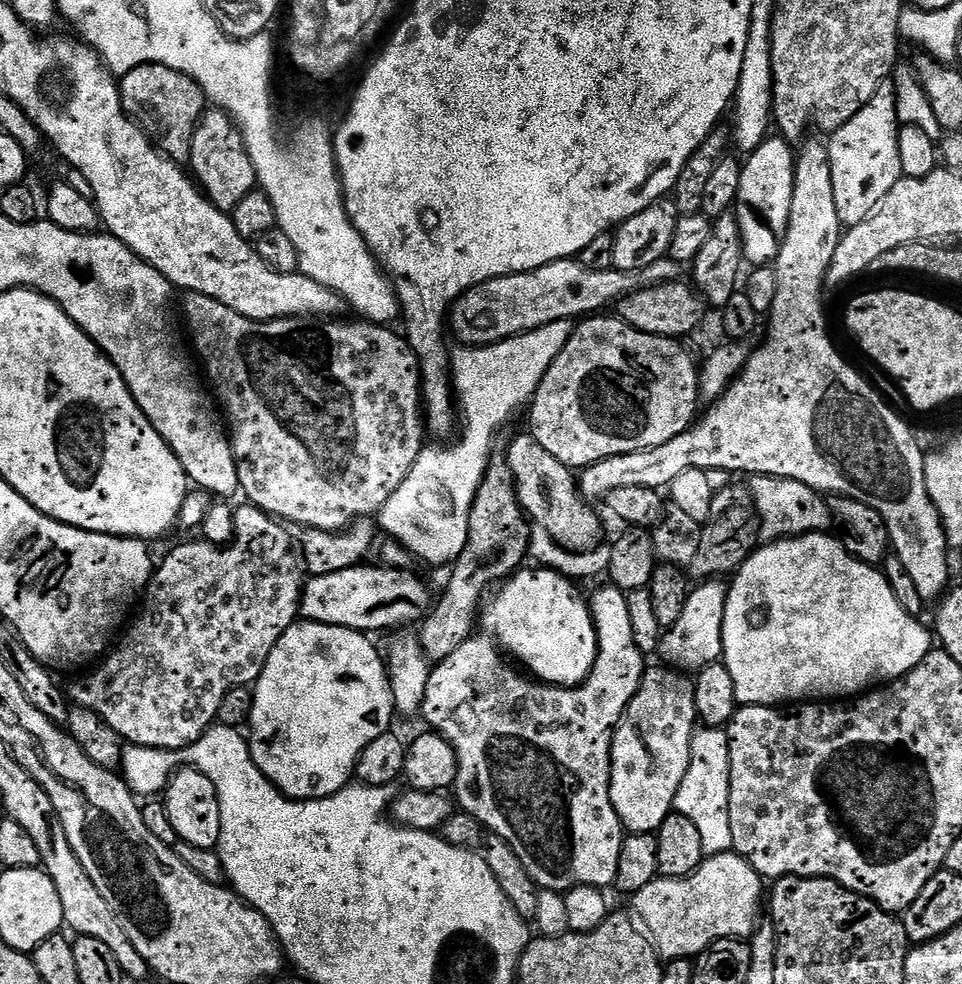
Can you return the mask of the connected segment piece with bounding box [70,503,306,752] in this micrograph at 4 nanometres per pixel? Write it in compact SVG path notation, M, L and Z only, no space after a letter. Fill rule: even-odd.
M245 503L243 507L235 509L234 530L236 535L232 537L232 543L221 546L209 544L207 540L197 538L197 540L190 541L189 544L178 545L161 564L159 561L142 600L144 609L141 610L140 617L136 621L133 619L127 625L126 631L123 633L124 641L122 641L122 636L119 643L91 669L93 672L85 680L78 681L73 686L72 692L70 688L70 700L73 705L97 712L120 735L120 739L129 745L137 748L161 748L167 752L179 752L182 748L190 747L207 728L212 727L218 710L222 706L222 698L226 698L226 694L231 688L255 685L256 679L260 677L266 666L266 658L270 658L270 650L274 650L278 638L282 638L282 634L286 634L286 630L291 624L297 623L300 616L300 598L304 595L306 583L306 568L302 563L301 553L296 544L292 545L292 538L287 532L287 530L289 531L287 527L278 523L254 504Z

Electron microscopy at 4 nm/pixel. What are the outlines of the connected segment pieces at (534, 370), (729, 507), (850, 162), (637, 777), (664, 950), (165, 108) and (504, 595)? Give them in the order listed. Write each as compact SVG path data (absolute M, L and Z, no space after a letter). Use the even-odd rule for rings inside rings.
M571 320L550 322L538 330L530 330L521 336L512 336L496 344L483 346L460 346L451 353L450 371L452 374L452 391L458 405L458 435L447 446L425 447L408 477L390 494L390 498L378 513L378 528L395 543L399 544L409 557L425 560L428 564L451 565L460 556L468 541L468 514L478 492L478 486L488 468L488 457L492 455L496 431L519 410L531 401L536 388L542 382L546 370L562 354L566 342L572 337L574 327Z
M743 483L721 487L710 506L710 518L701 527L698 555L690 566L691 575L700 582L731 577L748 561L757 544L758 517L750 488Z
M891 79L884 80L882 86L878 86L874 98L870 98L870 102L866 102L866 106L862 106L862 110L858 110L858 114L850 118L850 122L846 122L837 132L831 133L827 141L830 174L833 178L838 177L838 218L841 225L851 226L870 218L878 202L882 202L882 198L886 198L886 194L890 194L890 190L894 190L894 186L902 178L902 158L898 154L898 138L902 125L922 130L922 134L937 142L945 139L944 127L938 122L938 118L934 118L934 110L930 110L930 98L926 98L923 90L900 92L896 96L896 88L892 83Z
M649 667L612 736L610 802L632 834L655 834L674 811L678 786L690 770L690 746L698 727L695 683L675 668Z
M733 851L723 852L721 856L707 857L698 870L691 872L685 879L657 878L650 882L650 886L642 886L642 890L631 897L632 908L636 911L635 919L665 961L687 960L705 952L715 940L751 937L758 927L756 915L760 912L760 884L762 878L741 856Z
M161 64L138 66L134 70L123 73L118 83L120 100L125 109L133 113L136 111L135 115L153 133L156 131L160 135L160 140L158 139L160 151L169 160L175 160L181 166L187 165L192 158L192 139L206 111L206 97L203 90L186 74L178 70L170 70L170 66Z
M539 566L528 567L513 572L499 585L500 593L487 601L488 609L486 604L482 612L483 631L513 661L521 660L535 679L574 688L590 674L598 650L596 624L592 621L589 601L580 597L576 589L579 587L561 572Z

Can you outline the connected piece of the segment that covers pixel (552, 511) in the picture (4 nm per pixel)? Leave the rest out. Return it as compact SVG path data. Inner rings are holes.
M531 434L514 437L509 444L506 444L506 455L510 470L514 474L516 497L520 499L520 507L530 517L531 523L532 520L536 523L537 529L550 534L550 538L554 538L554 542L558 542L558 546L571 552L589 552L591 548L595 548L601 543L600 520L596 517L595 510L592 509L595 507L580 495L578 480L573 469L558 462L558 458L554 458L554 454L550 454L550 450L545 450Z

